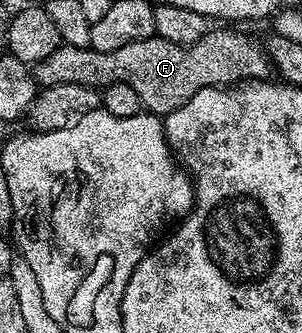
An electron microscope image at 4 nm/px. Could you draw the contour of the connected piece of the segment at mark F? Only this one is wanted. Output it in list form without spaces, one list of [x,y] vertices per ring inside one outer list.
[[[230,26],[215,28],[190,45],[166,41],[157,35],[128,42],[128,46],[120,46],[120,50],[103,52],[92,47],[77,48],[61,43],[52,54],[48,54],[48,58],[33,65],[32,71],[42,88],[75,83],[101,90],[113,84],[127,84],[136,90],[145,111],[165,118],[172,110],[180,110],[180,106],[200,90],[264,80],[271,75],[270,57],[259,41],[257,44],[252,37],[233,32]]]

